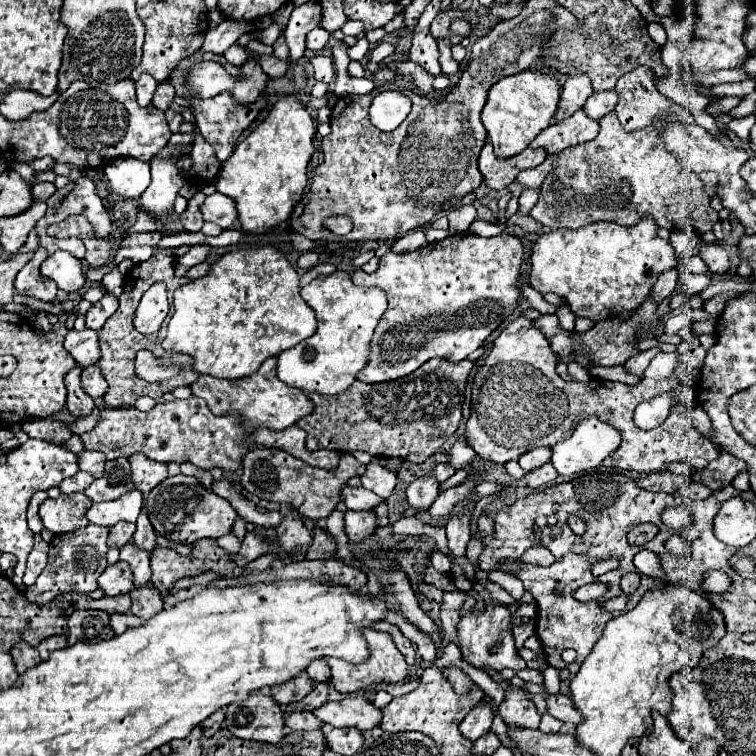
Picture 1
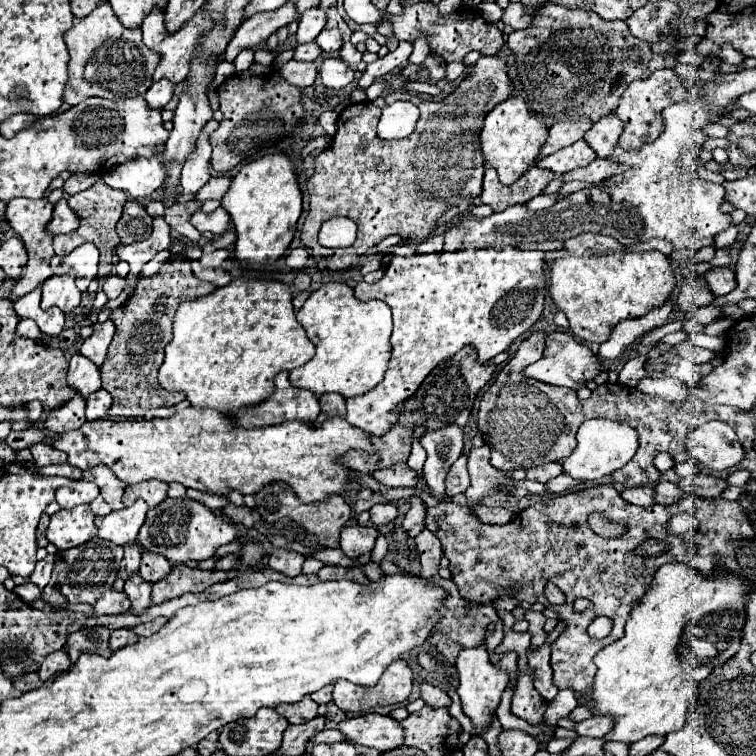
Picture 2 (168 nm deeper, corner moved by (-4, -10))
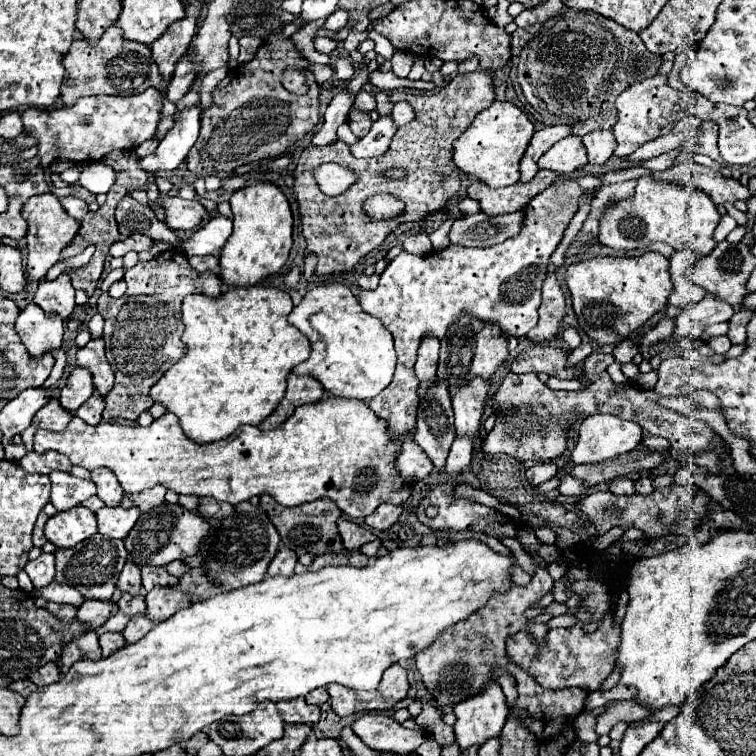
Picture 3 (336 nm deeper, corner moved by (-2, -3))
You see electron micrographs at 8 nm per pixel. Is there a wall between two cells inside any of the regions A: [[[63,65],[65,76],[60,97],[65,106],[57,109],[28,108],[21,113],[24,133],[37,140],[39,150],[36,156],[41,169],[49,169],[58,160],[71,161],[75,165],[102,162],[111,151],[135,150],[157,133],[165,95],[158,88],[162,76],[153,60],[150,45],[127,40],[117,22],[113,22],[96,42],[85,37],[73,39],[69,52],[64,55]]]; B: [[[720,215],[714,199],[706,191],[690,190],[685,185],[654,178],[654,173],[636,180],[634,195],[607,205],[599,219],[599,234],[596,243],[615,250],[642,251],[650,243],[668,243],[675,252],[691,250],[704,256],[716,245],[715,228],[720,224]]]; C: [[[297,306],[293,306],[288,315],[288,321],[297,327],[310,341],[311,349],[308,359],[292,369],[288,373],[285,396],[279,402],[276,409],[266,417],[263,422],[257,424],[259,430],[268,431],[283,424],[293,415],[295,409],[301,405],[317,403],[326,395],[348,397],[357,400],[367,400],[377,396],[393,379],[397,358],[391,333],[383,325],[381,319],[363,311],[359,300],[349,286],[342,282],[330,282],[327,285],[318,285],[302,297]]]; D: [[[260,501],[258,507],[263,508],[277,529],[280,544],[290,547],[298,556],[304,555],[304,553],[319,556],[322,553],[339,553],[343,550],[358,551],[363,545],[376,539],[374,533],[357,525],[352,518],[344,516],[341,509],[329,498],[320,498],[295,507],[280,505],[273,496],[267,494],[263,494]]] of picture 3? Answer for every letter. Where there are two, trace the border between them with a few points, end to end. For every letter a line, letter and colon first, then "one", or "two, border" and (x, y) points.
A: two, border (157, 88), (150, 86), (127, 96), (85, 95), (80, 96), (70, 106), (65, 106)
B: one
C: two, border (291, 372), (298, 375), (312, 376), (327, 394)
D: two, border (343, 515), (337, 520), (336, 527), (344, 549)

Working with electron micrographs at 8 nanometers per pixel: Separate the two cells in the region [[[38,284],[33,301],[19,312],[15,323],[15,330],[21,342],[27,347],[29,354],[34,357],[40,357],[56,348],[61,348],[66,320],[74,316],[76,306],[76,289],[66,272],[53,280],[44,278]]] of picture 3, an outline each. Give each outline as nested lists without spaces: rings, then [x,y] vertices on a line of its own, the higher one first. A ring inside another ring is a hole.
[[[61,273],[59,277],[38,282],[32,303],[36,303],[45,313],[59,314],[64,320],[74,316],[75,291],[69,274]]]
[[[29,303],[19,312],[15,330],[21,342],[34,357],[43,356],[56,348],[61,348],[66,320],[61,315],[47,314],[36,303]]]

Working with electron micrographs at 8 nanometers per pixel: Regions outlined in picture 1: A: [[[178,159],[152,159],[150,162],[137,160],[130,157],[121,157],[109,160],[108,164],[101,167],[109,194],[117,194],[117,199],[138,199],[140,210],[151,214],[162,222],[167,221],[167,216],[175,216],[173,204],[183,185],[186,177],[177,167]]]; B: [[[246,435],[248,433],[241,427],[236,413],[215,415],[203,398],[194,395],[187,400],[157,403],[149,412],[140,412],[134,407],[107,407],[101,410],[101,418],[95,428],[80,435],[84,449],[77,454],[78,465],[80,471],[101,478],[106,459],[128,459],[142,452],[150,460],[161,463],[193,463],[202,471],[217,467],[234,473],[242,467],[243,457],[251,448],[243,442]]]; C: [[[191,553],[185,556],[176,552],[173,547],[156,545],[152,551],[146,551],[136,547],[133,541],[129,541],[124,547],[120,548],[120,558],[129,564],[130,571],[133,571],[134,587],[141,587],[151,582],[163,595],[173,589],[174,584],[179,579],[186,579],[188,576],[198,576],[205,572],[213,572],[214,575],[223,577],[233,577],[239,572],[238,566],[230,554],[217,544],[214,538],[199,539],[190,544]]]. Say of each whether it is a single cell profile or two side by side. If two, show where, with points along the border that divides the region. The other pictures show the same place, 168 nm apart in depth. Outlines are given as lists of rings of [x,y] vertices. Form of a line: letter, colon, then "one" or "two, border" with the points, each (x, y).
A: two, border (150, 162), (150, 182), (140, 194), (139, 199)
B: two, border (84, 449), (101, 451), (106, 458)
C: two, border (150, 551), (149, 566), (150, 581)

